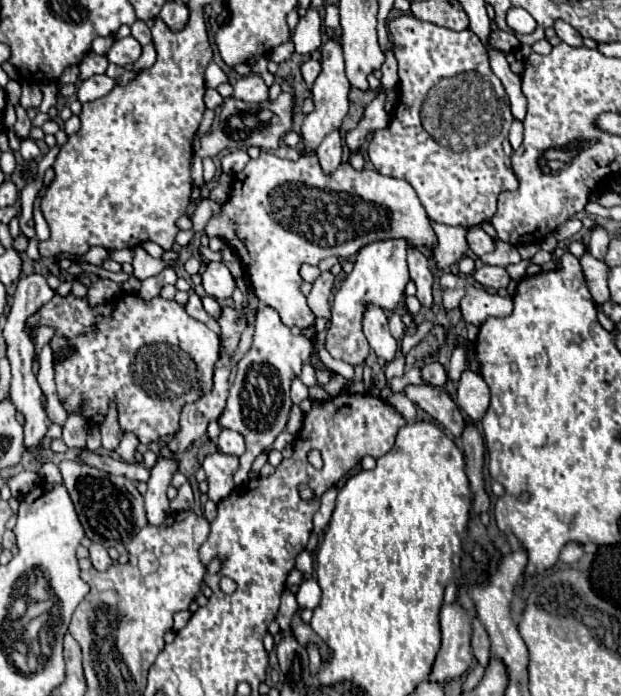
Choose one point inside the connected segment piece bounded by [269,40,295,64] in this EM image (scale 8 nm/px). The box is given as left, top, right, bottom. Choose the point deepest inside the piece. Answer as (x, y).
(284, 51)

